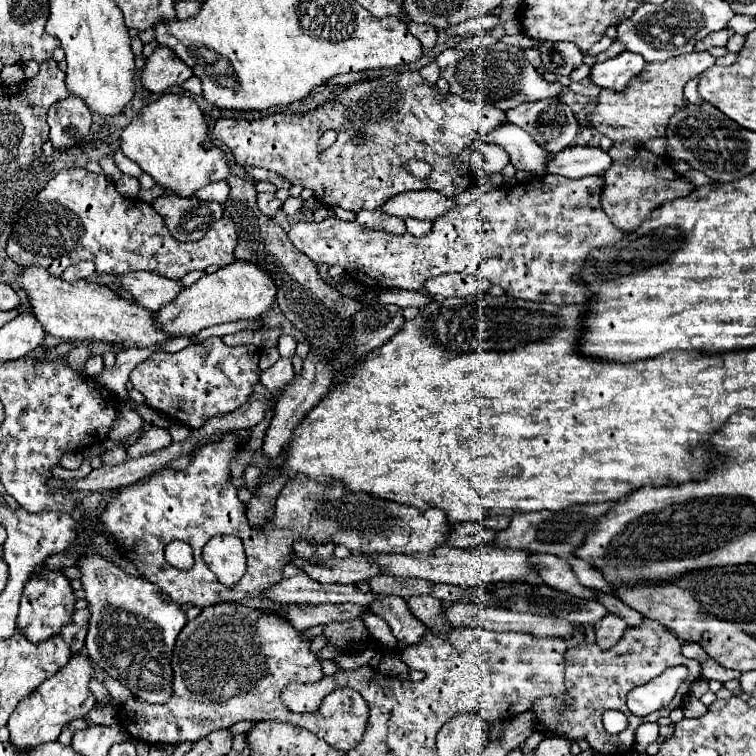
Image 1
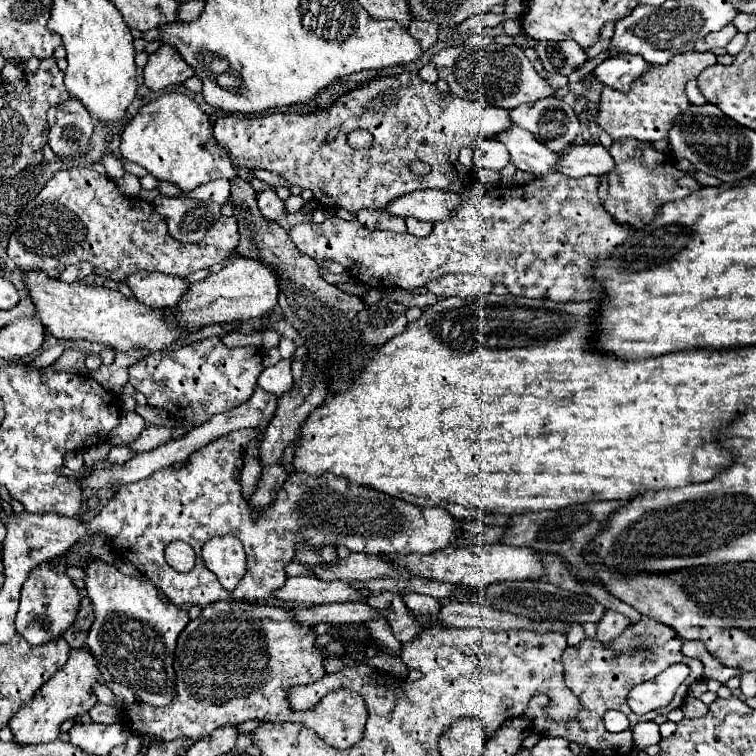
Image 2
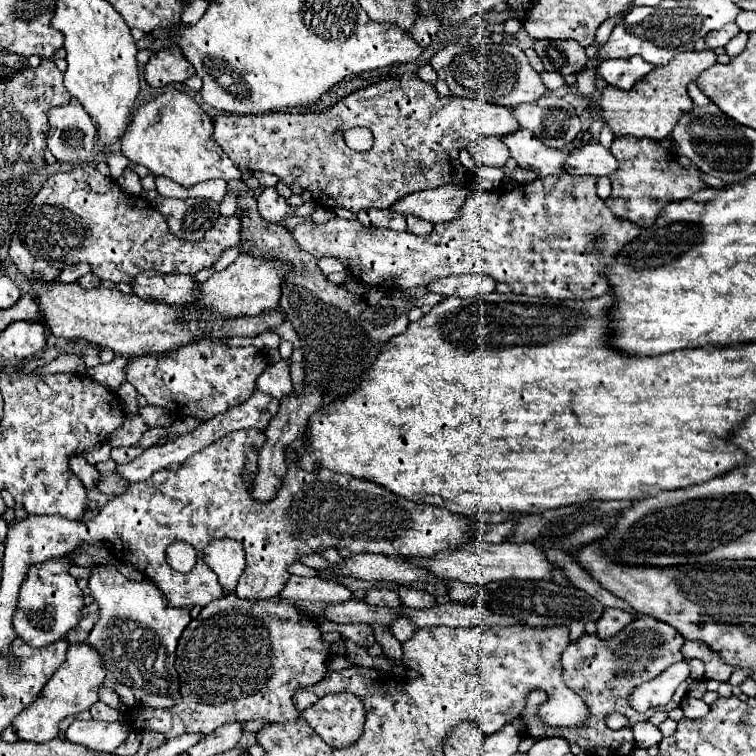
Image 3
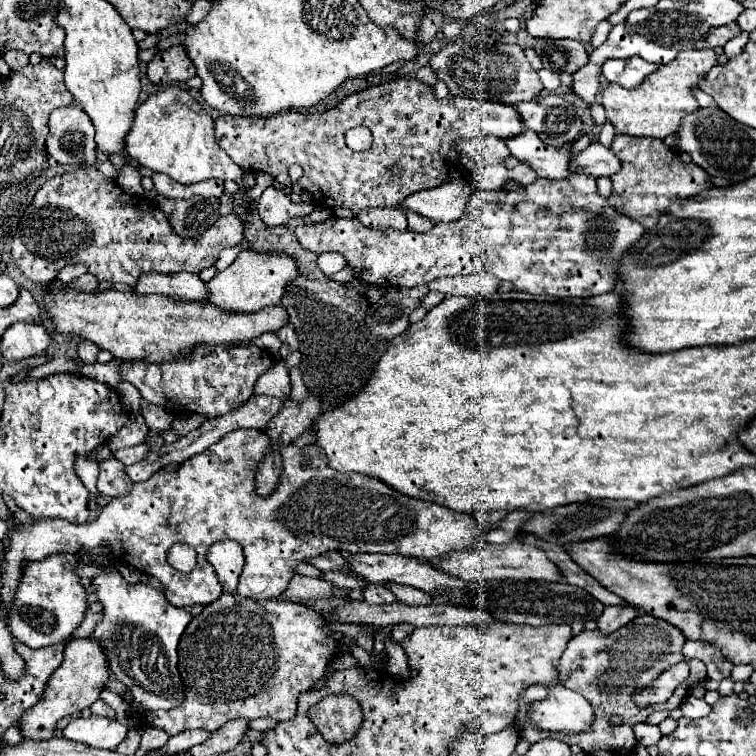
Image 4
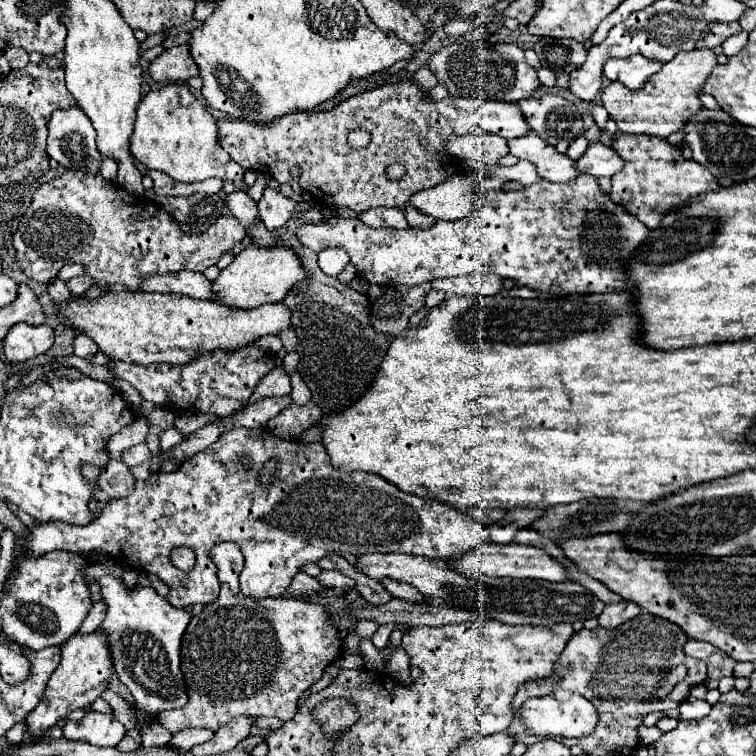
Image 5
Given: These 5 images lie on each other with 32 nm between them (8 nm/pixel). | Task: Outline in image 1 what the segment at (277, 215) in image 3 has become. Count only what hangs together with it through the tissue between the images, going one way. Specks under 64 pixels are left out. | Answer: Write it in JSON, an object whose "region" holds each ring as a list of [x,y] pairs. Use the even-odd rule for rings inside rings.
{"region":[[[262,192],[262,194],[258,194],[258,208],[260,208],[262,214],[274,218],[276,212],[282,210],[282,202],[276,198],[276,194],[272,194],[272,192]]]}

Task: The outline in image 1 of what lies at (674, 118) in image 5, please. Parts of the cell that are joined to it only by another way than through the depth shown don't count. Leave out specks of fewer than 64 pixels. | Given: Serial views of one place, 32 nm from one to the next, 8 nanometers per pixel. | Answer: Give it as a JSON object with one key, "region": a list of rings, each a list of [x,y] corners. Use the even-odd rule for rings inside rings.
{"region":[[[692,52],[692,54],[680,54],[672,60],[666,60],[664,64],[646,64],[644,72],[640,72],[640,76],[636,76],[636,80],[628,84],[628,90],[614,92],[604,88],[600,92],[598,104],[592,112],[592,124],[612,142],[624,142],[624,140],[648,142],[664,136],[670,118],[676,112],[680,112],[686,104],[684,98],[686,82],[700,76],[700,72],[714,66],[714,62],[716,58],[710,52]]]}

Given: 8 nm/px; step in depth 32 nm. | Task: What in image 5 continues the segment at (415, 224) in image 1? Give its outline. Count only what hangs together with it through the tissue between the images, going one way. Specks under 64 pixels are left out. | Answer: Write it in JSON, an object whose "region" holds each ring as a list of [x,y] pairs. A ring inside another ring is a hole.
{"region":[[[406,206],[406,220],[408,220],[408,224],[414,226],[414,228],[428,228],[428,226],[432,226],[432,222],[436,222],[432,216],[420,212],[420,210],[414,208],[414,206]]]}

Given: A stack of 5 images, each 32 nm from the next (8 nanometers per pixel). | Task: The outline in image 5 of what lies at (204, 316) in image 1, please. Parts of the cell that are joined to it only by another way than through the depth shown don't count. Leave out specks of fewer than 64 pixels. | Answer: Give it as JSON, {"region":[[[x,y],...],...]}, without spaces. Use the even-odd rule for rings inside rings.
{"region":[[[284,244],[276,246],[248,246],[242,250],[234,262],[220,272],[220,276],[214,280],[216,300],[224,302],[234,308],[258,308],[268,302],[282,302],[284,296],[300,282],[308,280],[308,270],[304,270],[302,258],[292,252],[292,248],[286,248]]]}

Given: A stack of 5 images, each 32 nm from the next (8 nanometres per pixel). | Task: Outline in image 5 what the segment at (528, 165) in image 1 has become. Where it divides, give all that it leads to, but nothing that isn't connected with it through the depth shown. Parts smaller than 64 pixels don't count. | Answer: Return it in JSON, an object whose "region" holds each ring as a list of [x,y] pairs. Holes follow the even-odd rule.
{"region":[[[530,132],[528,136],[510,140],[508,146],[510,146],[512,156],[516,156],[520,160],[534,162],[544,180],[570,182],[576,176],[580,176],[580,170],[576,168],[576,162],[570,160],[566,154],[558,152],[544,138],[536,136],[536,132]]]}

